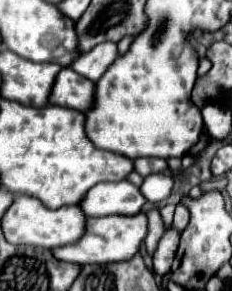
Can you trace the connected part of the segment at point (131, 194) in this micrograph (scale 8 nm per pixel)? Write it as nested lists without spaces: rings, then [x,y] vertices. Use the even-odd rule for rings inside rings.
[[[99,183],[91,187],[85,199],[81,201],[81,209],[89,217],[103,217],[103,215],[137,215],[145,207],[147,199],[141,191],[129,183]]]

